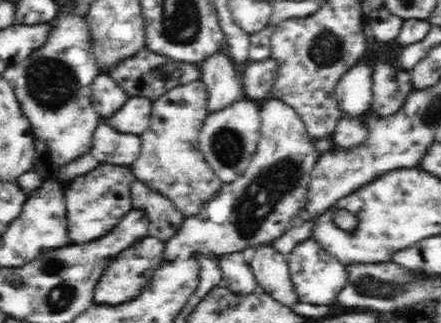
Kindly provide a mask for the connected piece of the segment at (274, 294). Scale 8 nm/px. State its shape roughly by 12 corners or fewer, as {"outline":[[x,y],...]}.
{"outline":[[268,244],[250,267],[260,291],[287,307],[300,303],[286,257]]}

